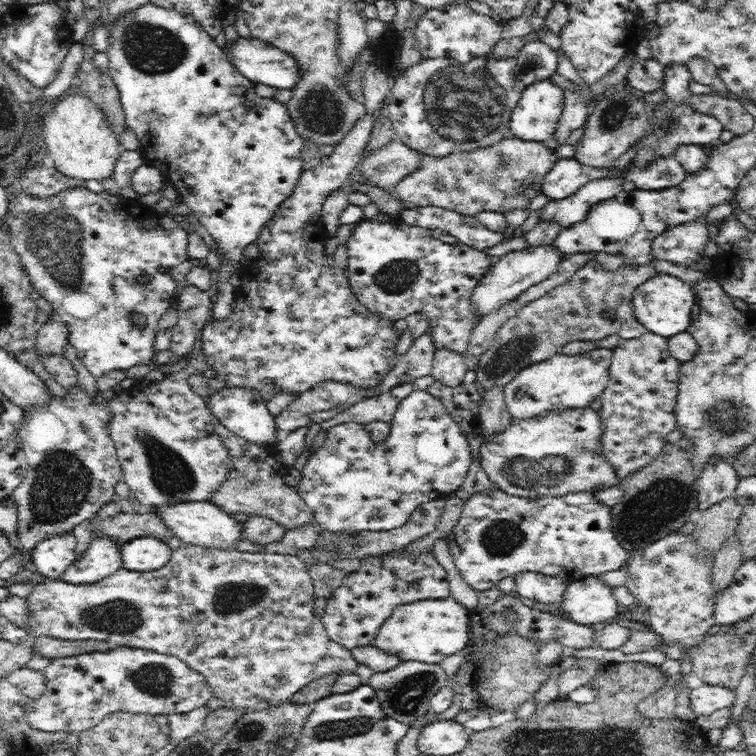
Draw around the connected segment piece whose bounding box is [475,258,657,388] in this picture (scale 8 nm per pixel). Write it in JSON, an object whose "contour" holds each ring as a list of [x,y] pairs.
{"contour":[[[595,258],[589,260],[582,268],[579,268],[568,280],[554,286],[552,290],[544,292],[534,300],[528,300],[524,306],[516,308],[514,316],[508,316],[502,320],[500,328],[494,334],[491,347],[479,357],[479,363],[475,369],[476,382],[481,388],[499,384],[507,385],[515,376],[530,364],[542,362],[552,358],[560,352],[562,347],[572,340],[600,340],[606,336],[617,334],[623,321],[633,317],[632,296],[636,286],[640,286],[644,280],[656,274],[653,263],[646,264],[622,264],[617,270],[606,270]]]}

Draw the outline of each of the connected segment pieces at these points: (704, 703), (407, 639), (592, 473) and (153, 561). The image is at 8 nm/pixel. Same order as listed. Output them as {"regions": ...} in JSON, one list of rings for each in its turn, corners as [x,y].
{"regions":[[[[703,682],[689,693],[695,714],[715,714],[723,708],[730,709],[735,699],[735,689],[724,685]]],[[[451,596],[444,600],[419,600],[403,604],[378,628],[369,644],[402,661],[439,663],[444,656],[464,651],[472,645],[470,611],[458,604]]],[[[560,406],[528,418],[510,416],[509,424],[499,432],[483,434],[479,468],[492,486],[516,496],[555,496],[570,490],[610,487],[616,484],[612,468],[592,452],[602,432],[600,415],[589,406]]],[[[138,536],[118,546],[120,566],[129,571],[156,570],[168,562],[170,547],[153,536]]]]}

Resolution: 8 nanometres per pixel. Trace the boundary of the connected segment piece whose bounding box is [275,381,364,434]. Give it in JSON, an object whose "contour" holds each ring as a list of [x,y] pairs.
{"contour":[[[332,381],[323,382],[320,386],[305,392],[299,397],[293,398],[286,406],[282,414],[275,416],[275,426],[284,433],[290,433],[296,430],[300,426],[304,426],[310,422],[309,414],[314,412],[320,412],[320,410],[329,410],[333,407],[339,407],[340,404],[352,404],[356,400],[360,400],[360,394],[364,392],[364,389],[356,389],[348,383],[336,383]]]}

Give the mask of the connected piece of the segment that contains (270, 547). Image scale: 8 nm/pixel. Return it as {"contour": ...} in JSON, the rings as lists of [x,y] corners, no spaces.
{"contour":[[[416,389],[398,400],[389,422],[389,434],[382,441],[374,441],[372,433],[356,422],[345,422],[329,428],[324,445],[310,455],[302,468],[302,480],[295,487],[300,499],[312,512],[312,520],[294,528],[286,528],[278,540],[262,545],[262,550],[279,555],[295,555],[298,550],[315,552],[324,533],[334,533],[344,528],[355,530],[356,533],[398,528],[422,504],[446,499],[452,491],[460,488],[470,460],[467,441],[447,406],[432,393]]]}

